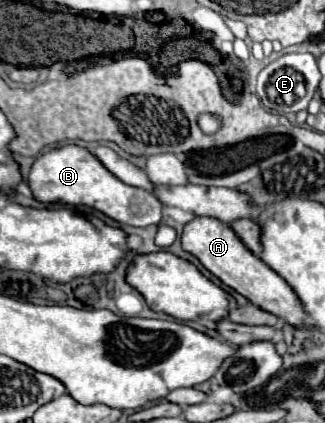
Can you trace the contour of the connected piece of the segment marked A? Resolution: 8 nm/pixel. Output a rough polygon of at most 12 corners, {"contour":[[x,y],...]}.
{"contour":[[196,215],[182,249],[264,311],[302,327],[292,287],[234,229]]}

